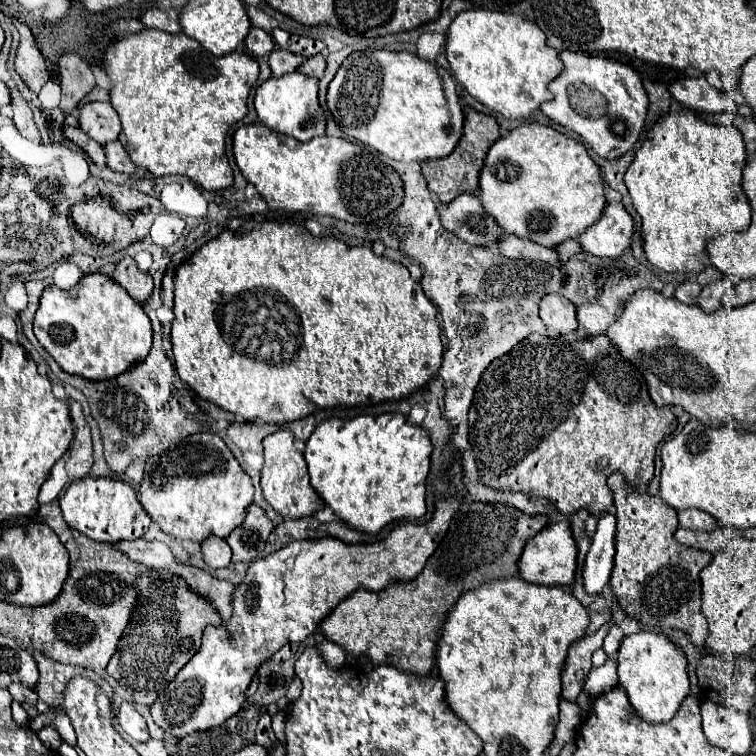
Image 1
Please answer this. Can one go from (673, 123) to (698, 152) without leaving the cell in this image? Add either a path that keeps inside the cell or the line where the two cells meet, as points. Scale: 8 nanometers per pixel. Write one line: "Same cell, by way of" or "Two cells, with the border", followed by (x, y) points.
Same cell, by way of (673, 145)

